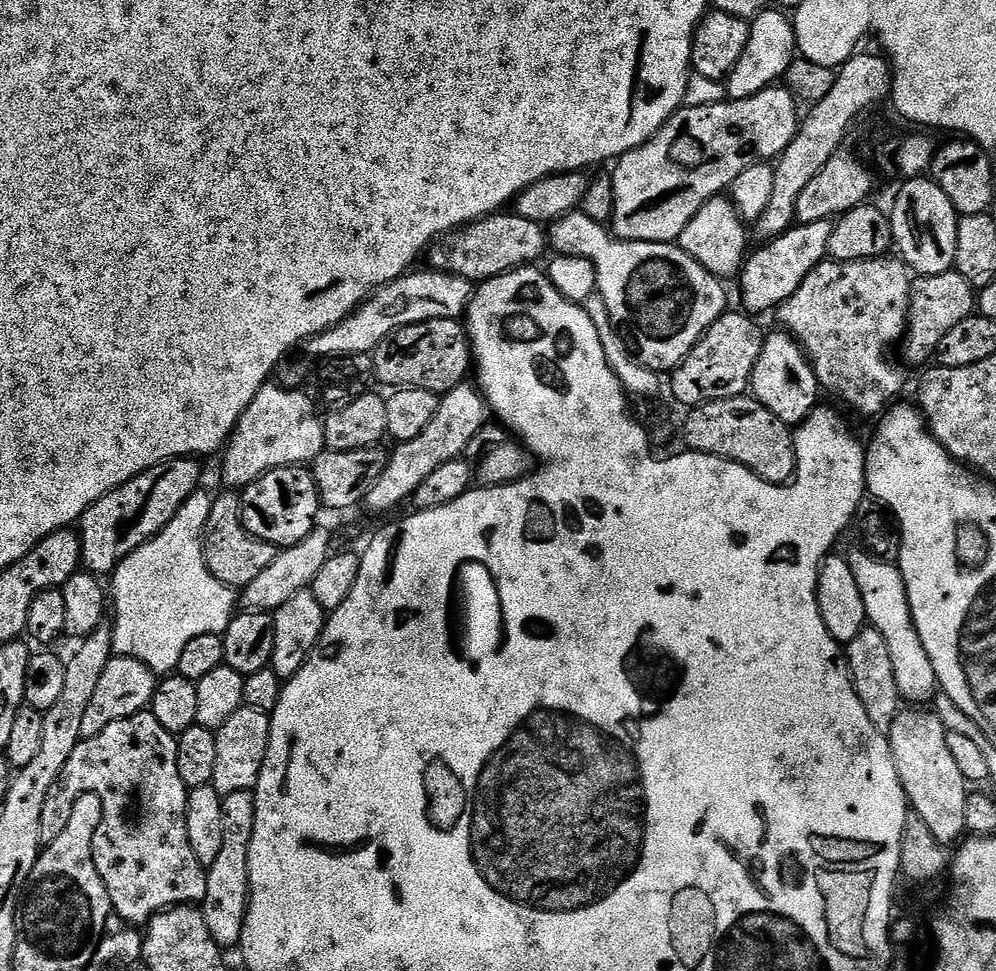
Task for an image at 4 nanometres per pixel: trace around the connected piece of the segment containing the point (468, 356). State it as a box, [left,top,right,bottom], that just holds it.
[374,320,474,394]

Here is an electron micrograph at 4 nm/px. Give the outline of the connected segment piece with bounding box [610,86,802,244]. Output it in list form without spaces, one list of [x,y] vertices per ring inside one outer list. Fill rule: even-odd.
[[[773,86],[762,90],[758,94],[754,94],[754,98],[742,98],[741,100],[724,99],[717,104],[710,106],[694,106],[693,108],[682,106],[674,113],[670,119],[660,127],[658,134],[654,134],[642,146],[638,146],[634,150],[630,150],[626,155],[621,156],[615,161],[614,170],[611,169],[612,189],[614,190],[614,214],[610,221],[611,231],[617,240],[641,240],[642,242],[654,242],[655,244],[667,244],[669,242],[679,241],[682,230],[686,230],[686,226],[694,218],[694,214],[698,214],[698,210],[702,210],[702,206],[706,202],[710,202],[710,198],[727,193],[732,187],[732,183],[738,178],[738,174],[742,174],[742,170],[746,170],[755,164],[763,164],[765,162],[775,161],[784,155],[786,146],[790,146],[790,142],[794,142],[796,131],[800,128],[802,112],[796,109],[798,100],[784,86]]]

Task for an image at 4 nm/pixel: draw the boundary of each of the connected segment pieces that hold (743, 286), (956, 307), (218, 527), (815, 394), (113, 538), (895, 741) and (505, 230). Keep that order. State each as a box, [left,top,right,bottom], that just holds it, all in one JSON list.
[[738,220,832,314],[898,271,977,365],[204,490,278,590],[750,330,822,426],[78,456,201,574],[886,710,970,846],[426,214,550,282]]

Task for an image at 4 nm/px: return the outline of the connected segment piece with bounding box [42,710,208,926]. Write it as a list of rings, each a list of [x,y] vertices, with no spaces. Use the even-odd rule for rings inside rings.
[[[150,710],[139,712],[130,718],[122,718],[122,722],[110,722],[110,726],[106,726],[106,730],[102,730],[102,734],[85,736],[81,739],[80,745],[74,750],[74,754],[70,754],[70,762],[66,762],[58,782],[54,782],[54,786],[50,786],[50,794],[46,794],[46,806],[42,806],[42,841],[47,842],[58,838],[58,834],[62,834],[62,830],[66,830],[66,822],[74,810],[74,802],[78,797],[87,792],[93,792],[98,794],[98,798],[102,798],[104,817],[98,826],[95,847],[98,874],[102,874],[102,882],[106,882],[106,890],[110,894],[110,902],[116,913],[126,923],[133,926],[147,925],[152,917],[168,908],[175,908],[177,904],[196,906],[206,898],[208,873],[198,862],[198,858],[194,858],[194,850],[190,850],[190,838],[186,838],[186,802],[190,789],[182,782],[182,774],[178,774],[178,746],[176,741],[177,737],[165,730],[162,722],[158,722],[158,718],[154,718],[154,714]]]

